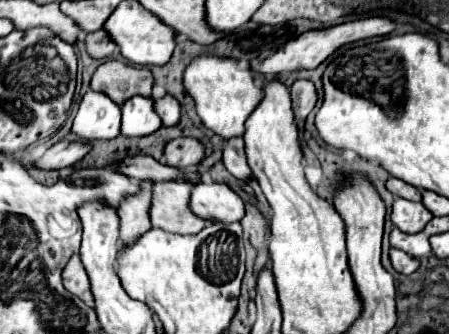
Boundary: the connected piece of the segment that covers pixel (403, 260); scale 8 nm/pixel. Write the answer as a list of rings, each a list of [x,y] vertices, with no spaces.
[[[391,248],[391,264],[393,264],[393,268],[397,270],[397,272],[401,272],[401,274],[413,274],[417,268],[419,268],[419,258],[413,258],[413,256],[409,256],[407,252],[403,252],[403,250],[397,250],[397,248]]]

